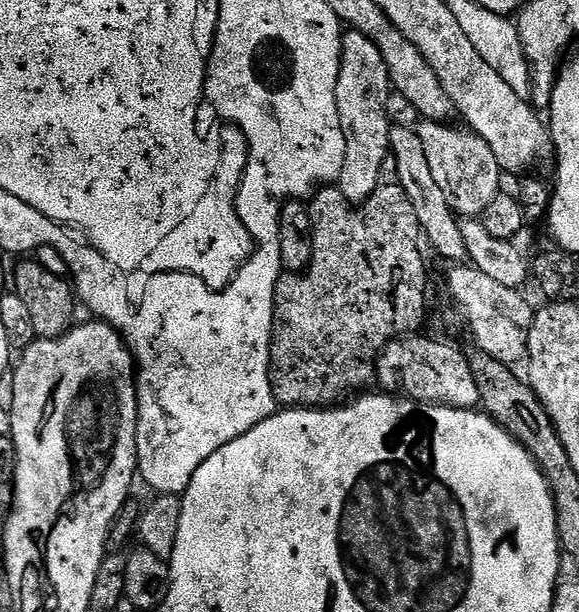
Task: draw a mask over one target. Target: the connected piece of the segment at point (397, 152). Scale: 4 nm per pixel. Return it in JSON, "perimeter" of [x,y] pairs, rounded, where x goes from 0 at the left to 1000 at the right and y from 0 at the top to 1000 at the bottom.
{"perimeter":[[[684,203],[675,212],[675,248],[679,270],[682,263],[682,283],[687,299],[699,306],[699,319],[713,332],[720,345],[724,371],[732,389],[737,387],[751,399],[751,407],[777,430],[793,430],[807,420],[803,391],[796,384],[796,361],[779,330],[774,328],[769,312],[755,306],[755,292],[748,292],[748,278],[741,275],[741,258],[734,255],[734,240],[727,235],[722,216],[703,204]]]}

